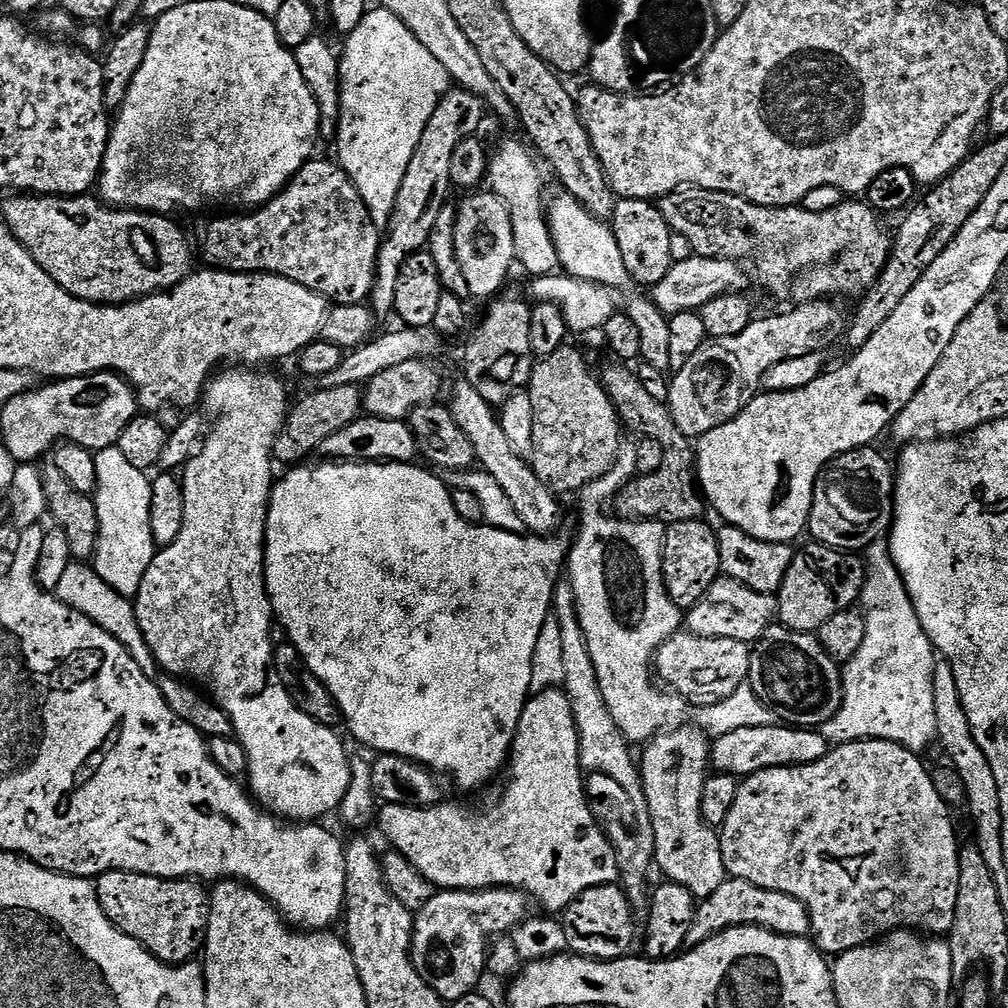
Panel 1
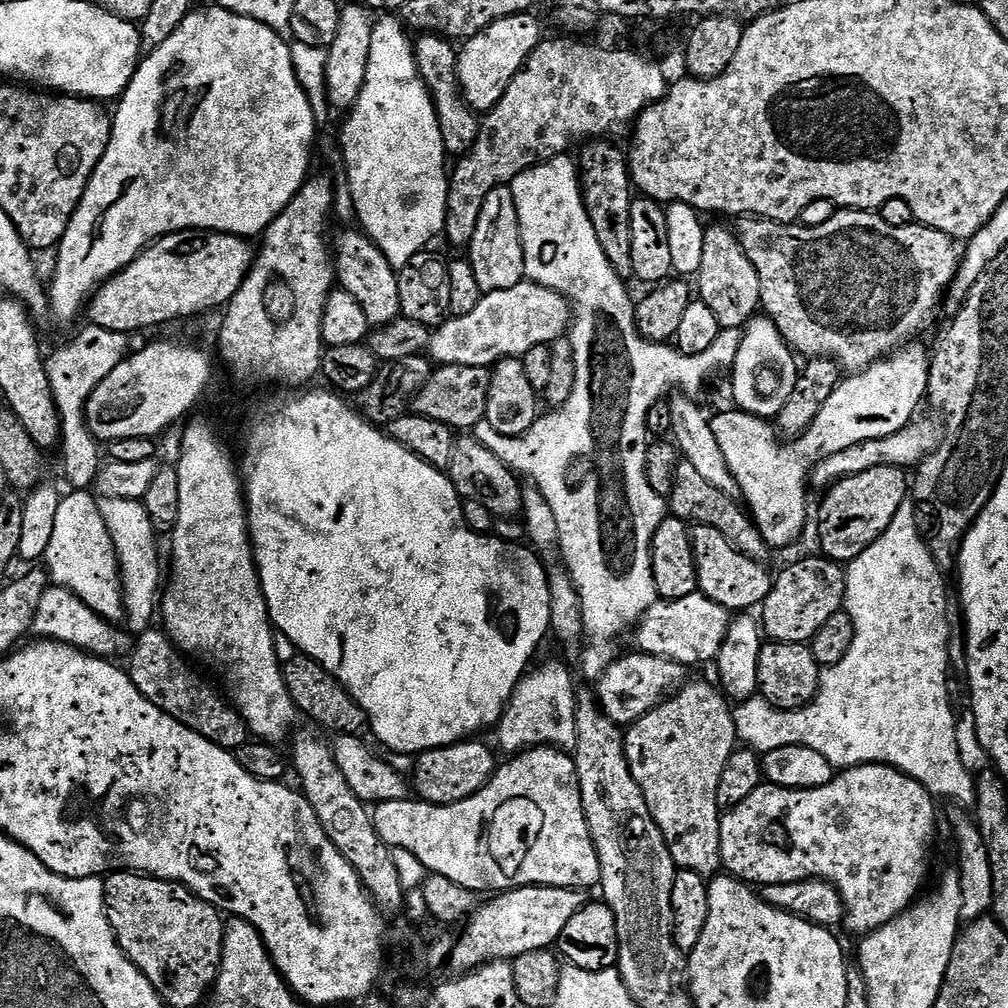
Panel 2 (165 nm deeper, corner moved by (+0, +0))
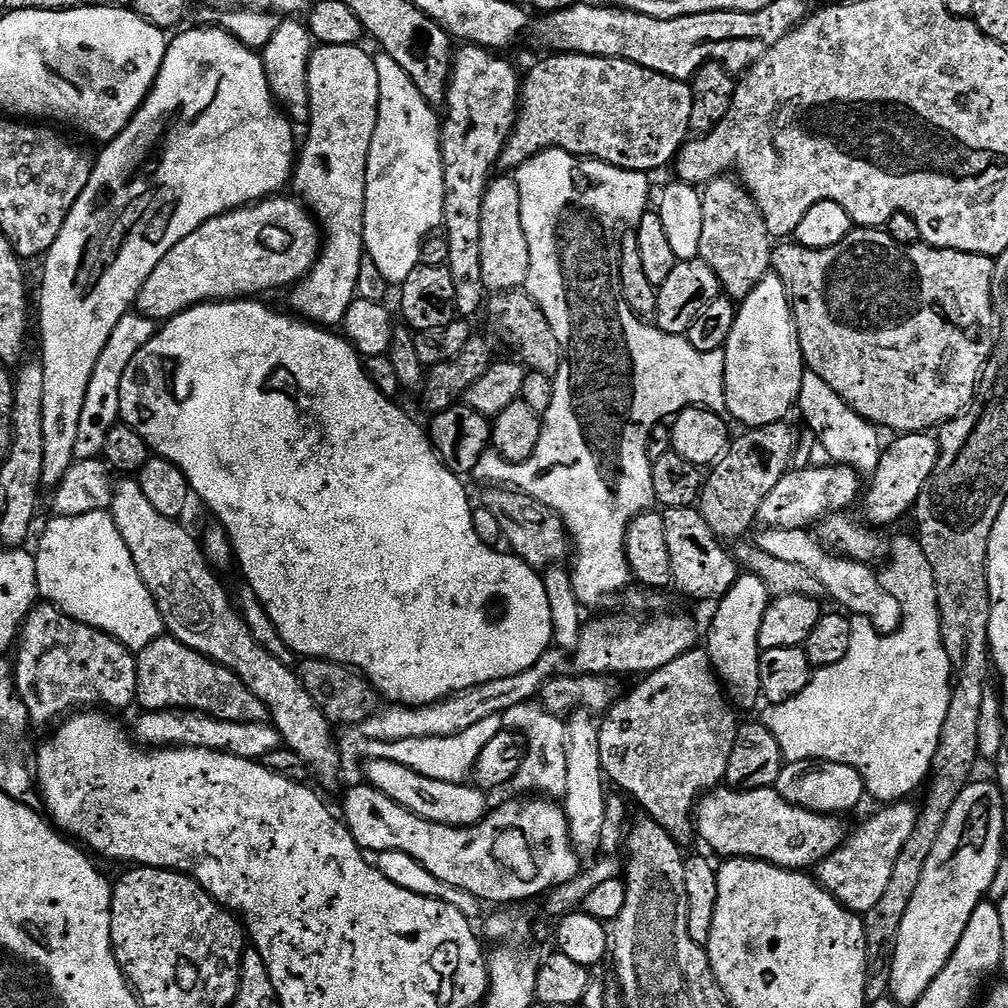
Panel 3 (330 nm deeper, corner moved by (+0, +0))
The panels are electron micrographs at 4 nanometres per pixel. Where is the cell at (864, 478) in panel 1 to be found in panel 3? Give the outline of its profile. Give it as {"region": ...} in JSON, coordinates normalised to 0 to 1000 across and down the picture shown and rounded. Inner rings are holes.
{"region":[[[903,429],[888,434],[885,441],[878,443],[871,458],[869,468],[864,469],[860,477],[861,489],[856,489],[856,515],[862,521],[885,520],[901,508],[906,507],[910,494],[921,475],[930,471],[933,444],[930,434],[921,429]]]}

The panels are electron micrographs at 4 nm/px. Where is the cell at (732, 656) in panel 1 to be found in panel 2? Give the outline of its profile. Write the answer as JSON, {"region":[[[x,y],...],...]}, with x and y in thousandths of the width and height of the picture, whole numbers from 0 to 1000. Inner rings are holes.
{"region":[[[634,645],[628,651],[608,654],[600,667],[590,676],[591,696],[607,716],[616,720],[626,720],[645,704],[649,704],[668,685],[680,678],[680,660],[670,659],[659,651],[646,651]]]}

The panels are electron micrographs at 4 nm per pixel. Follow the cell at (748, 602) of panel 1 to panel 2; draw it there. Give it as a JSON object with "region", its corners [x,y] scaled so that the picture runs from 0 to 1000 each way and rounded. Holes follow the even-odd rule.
{"region":[[[693,585],[672,595],[652,594],[630,620],[630,642],[646,651],[659,651],[670,659],[680,661],[698,659],[701,655],[706,657],[711,654],[717,635],[721,631],[723,618],[722,604],[712,601],[712,597],[700,593]]]}

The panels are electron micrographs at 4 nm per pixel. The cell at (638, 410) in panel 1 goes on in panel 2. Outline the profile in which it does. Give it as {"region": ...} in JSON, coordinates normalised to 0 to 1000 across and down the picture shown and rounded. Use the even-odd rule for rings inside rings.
{"region":[[[676,455],[665,493],[666,511],[688,521],[704,522],[712,526],[712,530],[716,530],[716,534],[720,534],[720,538],[724,538],[724,542],[728,542],[736,550],[755,558],[761,557],[760,554],[764,551],[762,539],[756,534],[745,511],[729,500],[727,493],[716,490],[716,486],[708,486],[708,482],[704,482],[704,478],[700,478],[700,474],[696,474],[696,470],[692,470],[692,466],[683,456]]]}

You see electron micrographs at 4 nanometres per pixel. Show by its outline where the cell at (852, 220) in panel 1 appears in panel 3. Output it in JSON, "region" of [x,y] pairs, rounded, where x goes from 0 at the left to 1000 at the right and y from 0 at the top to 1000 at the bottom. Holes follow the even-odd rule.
{"region":[[[846,225],[835,240],[822,246],[797,246],[789,240],[774,240],[766,247],[766,266],[774,274],[785,298],[786,313],[790,318],[790,330],[798,352],[801,368],[807,369],[833,392],[838,400],[856,416],[873,427],[882,425],[885,431],[921,429],[951,413],[970,393],[970,382],[981,353],[990,336],[988,308],[984,305],[985,255],[971,254],[965,250],[951,250],[941,246],[926,246],[916,240],[894,244],[883,236],[879,228]]]}

